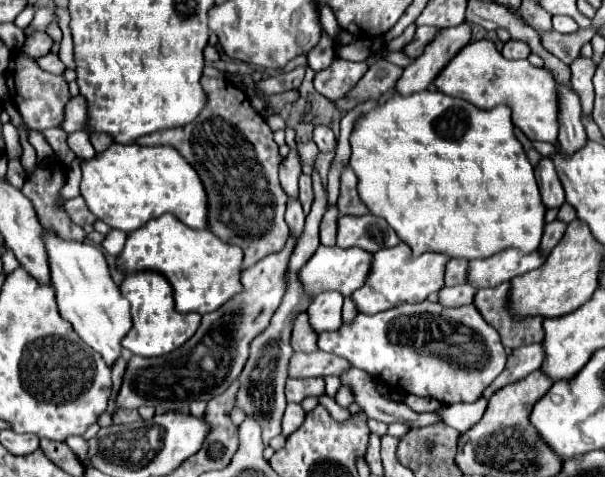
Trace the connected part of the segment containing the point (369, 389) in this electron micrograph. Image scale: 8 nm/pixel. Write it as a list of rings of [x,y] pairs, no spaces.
[[[351,369],[347,371],[347,375],[341,375],[341,383],[351,385],[355,393],[355,403],[371,419],[377,419],[383,423],[407,423],[409,427],[427,427],[427,425],[441,423],[439,413],[415,413],[405,403],[395,403],[381,397],[375,389],[377,381],[365,371]]]

